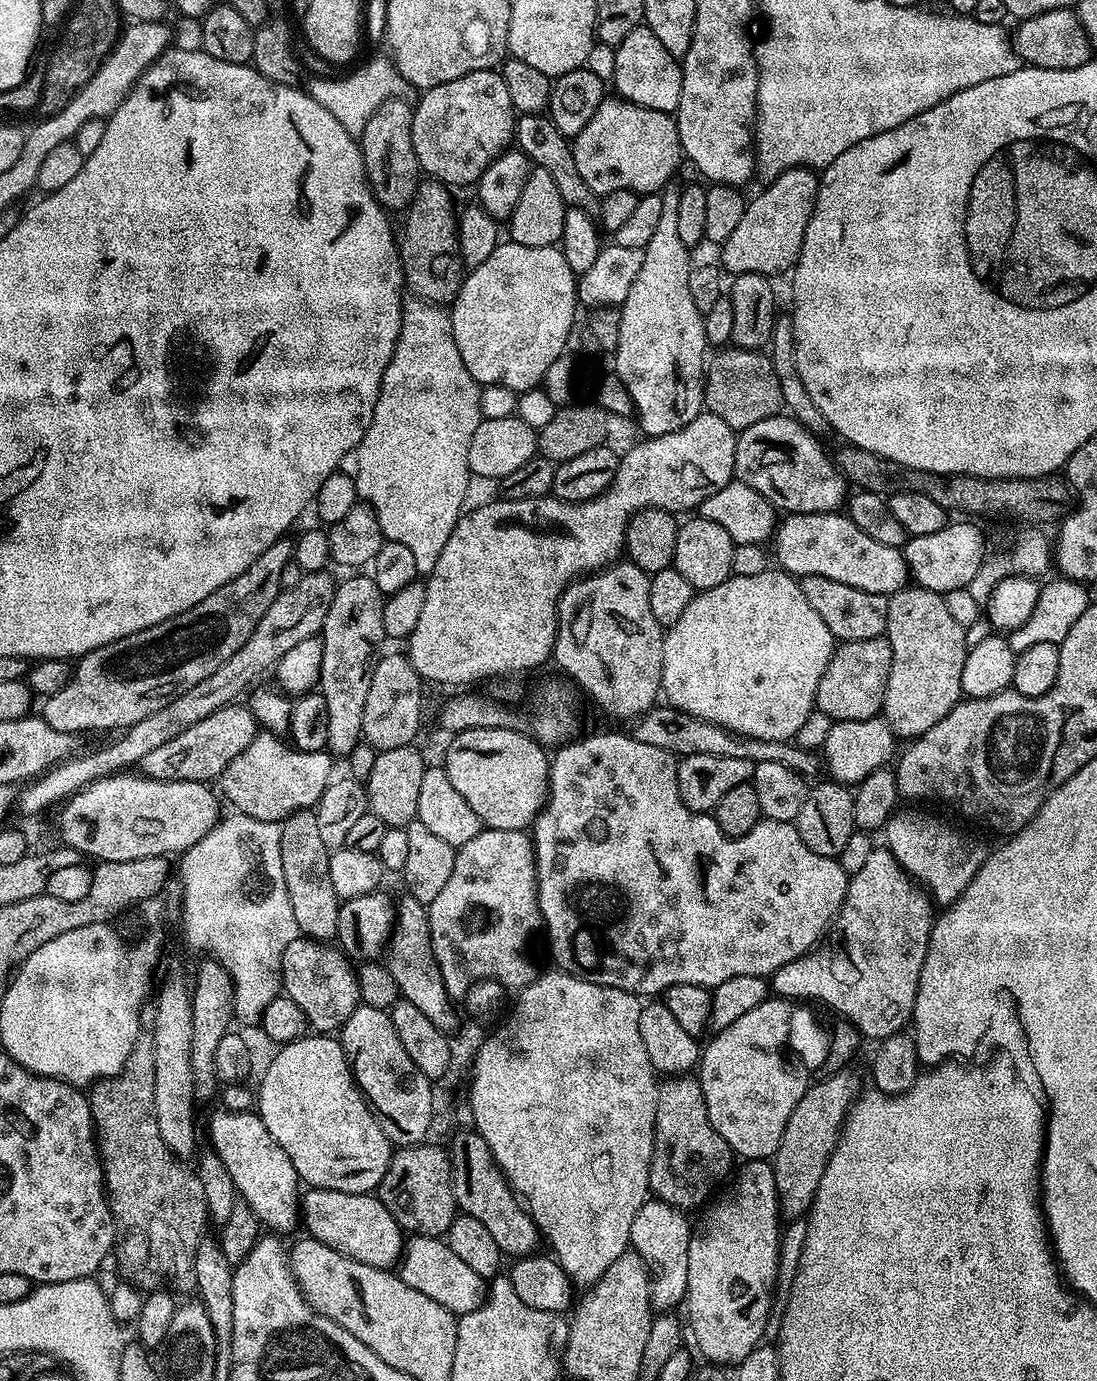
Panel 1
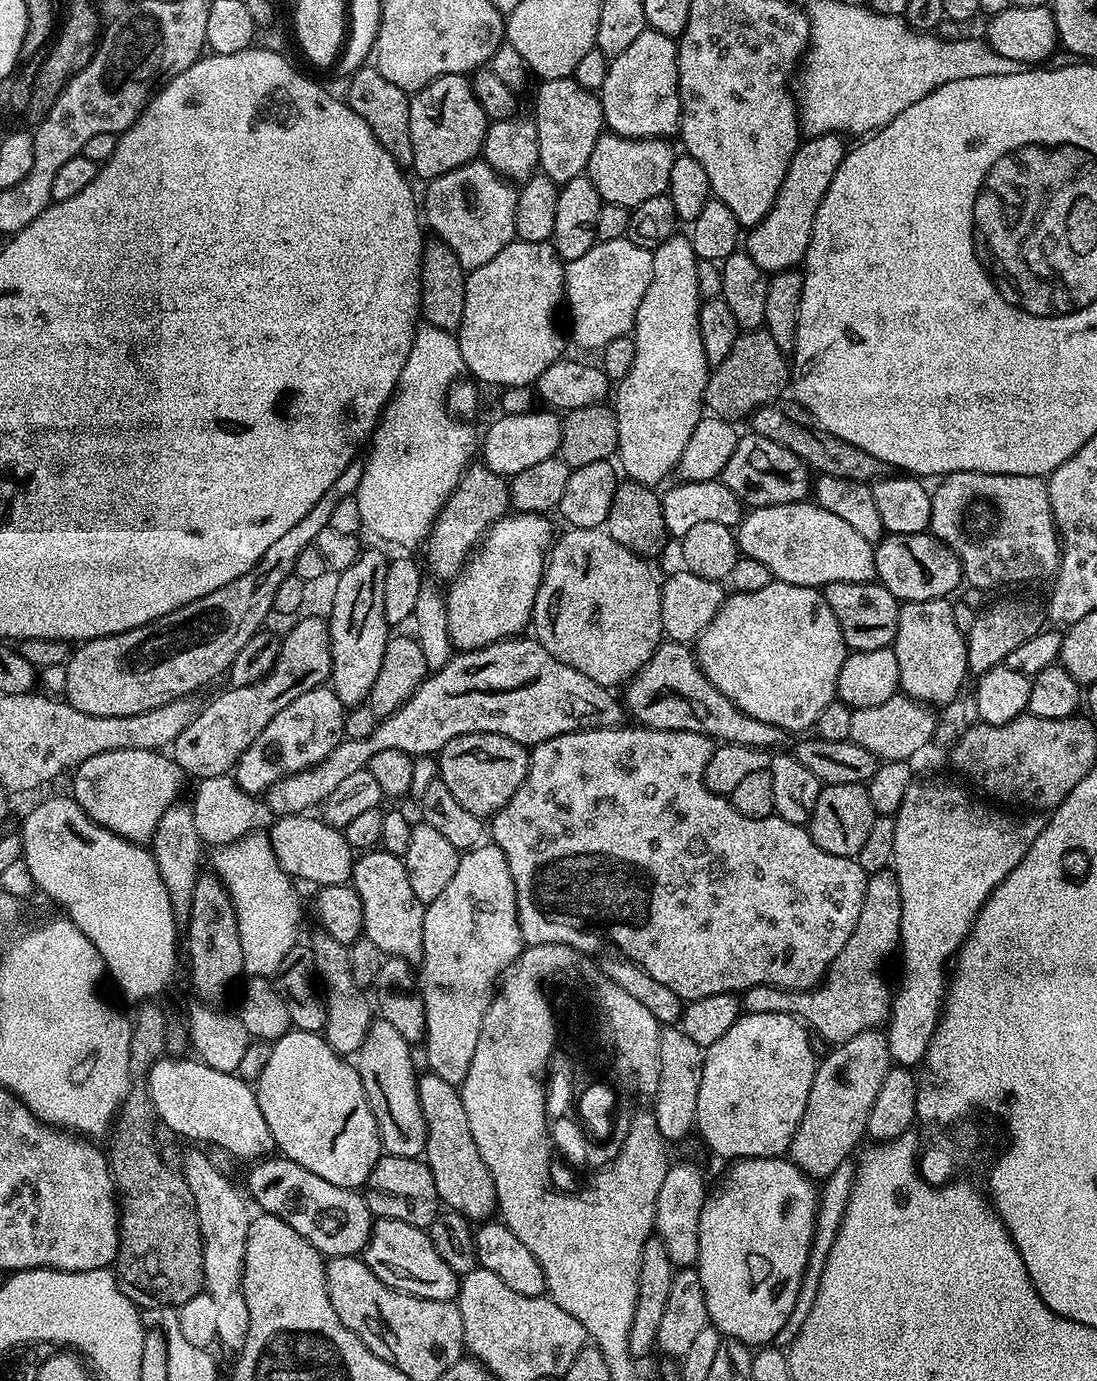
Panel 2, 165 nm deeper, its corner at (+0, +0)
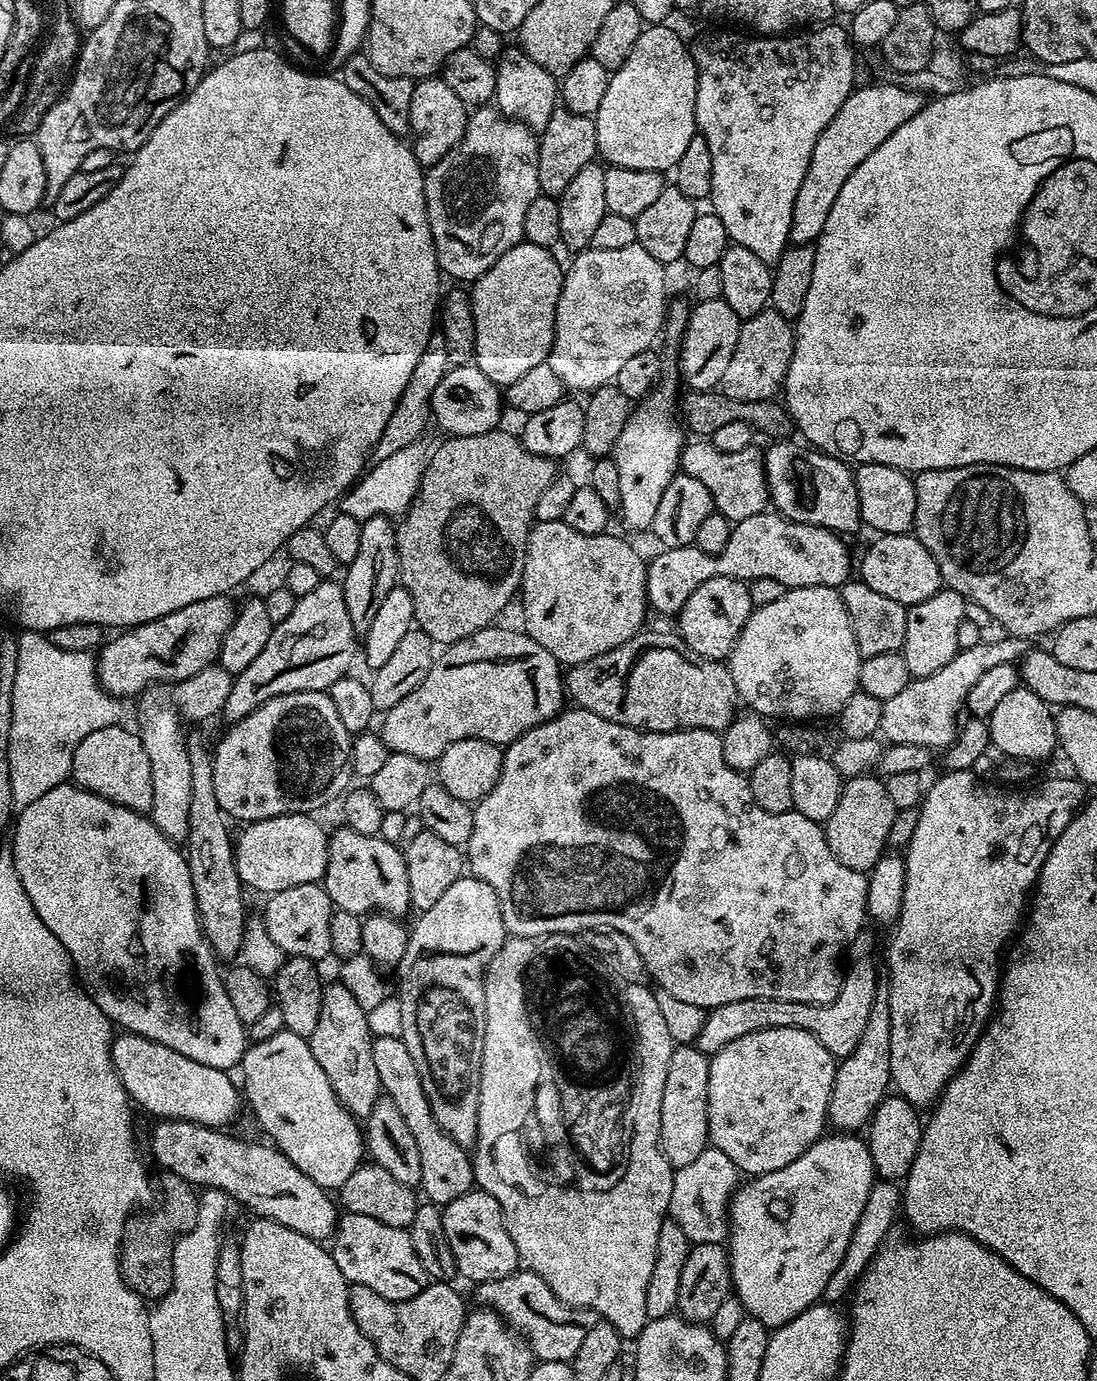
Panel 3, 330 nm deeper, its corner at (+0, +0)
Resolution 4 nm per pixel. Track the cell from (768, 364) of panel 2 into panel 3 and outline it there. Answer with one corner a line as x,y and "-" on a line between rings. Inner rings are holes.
771,306
743,321
738,330
738,346
734,346
734,354
726,366
726,374
722,374
719,391
726,398
738,402
758,402
779,397
786,374
790,370
795,341
793,325

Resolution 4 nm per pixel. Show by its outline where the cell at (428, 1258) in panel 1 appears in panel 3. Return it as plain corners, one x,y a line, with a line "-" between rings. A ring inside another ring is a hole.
344,1212
336,1221
336,1235
330,1241
330,1251
338,1270
349,1285
370,1286
374,1294
391,1300
409,1300
428,1287
430,1277
414,1250
409,1229
386,1226
378,1218
366,1218
366,1214

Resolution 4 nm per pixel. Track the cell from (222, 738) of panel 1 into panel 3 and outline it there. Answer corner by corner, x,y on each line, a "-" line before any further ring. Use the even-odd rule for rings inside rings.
321,579
320,584
314,586
314,590
310,590
310,594
297,599
290,616
281,624
273,627
270,642
266,642
262,654
258,654
258,658
254,658
254,662
250,662
246,670
242,670
234,677
230,698
226,698
226,706
222,713
223,719
228,719
228,722
241,720
254,710
258,710
258,706
286,694
327,693
328,687
338,682
338,678
349,675
353,671
352,663
355,660
358,660
358,633
350,622
350,610
346,610
343,587
335,579

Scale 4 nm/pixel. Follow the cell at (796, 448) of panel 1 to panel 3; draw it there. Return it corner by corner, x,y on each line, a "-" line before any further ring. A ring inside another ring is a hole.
704,438
685,443
684,451
680,453
680,472
690,478
698,478
698,482
710,490
715,511
731,522
750,518
769,507
764,452
756,449
756,446
733,452
719,452
715,444

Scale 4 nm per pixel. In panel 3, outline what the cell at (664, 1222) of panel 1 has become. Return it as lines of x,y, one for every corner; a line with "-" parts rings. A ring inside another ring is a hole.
707,1147
690,1162
690,1166
675,1169
672,1177
672,1193
668,1216
682,1231
693,1245
700,1243
716,1243
723,1245
728,1239
728,1206
732,1203
732,1193
741,1183
742,1173
739,1168
722,1154
722,1150

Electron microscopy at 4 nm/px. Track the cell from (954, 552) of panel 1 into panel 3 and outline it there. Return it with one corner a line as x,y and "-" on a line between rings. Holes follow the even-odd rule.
886,532
877,535
875,539
865,550
864,557
858,560
858,576
866,582
866,586
871,586
878,590
878,594
886,594
886,598
894,598
894,602
905,606
922,602
940,591
942,581
938,562
916,535

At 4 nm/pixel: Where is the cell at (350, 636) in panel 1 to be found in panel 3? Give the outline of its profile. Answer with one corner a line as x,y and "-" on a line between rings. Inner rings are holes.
375,516
363,521
362,542
354,562
346,566
348,572
342,579
346,610
350,610
350,622
358,634
367,634
370,622
374,622
382,598
390,594
390,590
397,587
400,567
398,566
398,550
396,549
397,525
387,516

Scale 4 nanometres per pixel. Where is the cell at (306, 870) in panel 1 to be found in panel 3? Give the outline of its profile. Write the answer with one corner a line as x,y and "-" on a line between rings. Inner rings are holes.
328,982
324,985
322,1014
318,1014
318,1027
312,1036
307,1037
314,1058
318,1058
318,1064
322,1066
322,1070
326,1070
326,1076
330,1078
330,1086
334,1086
340,1101
357,1118
367,1118
382,1092
378,1070
374,1067
374,1050
372,1049
374,1031
372,1032
371,1026
368,1025
368,1018
370,1018
369,1013
358,1004
347,986
341,982
335,982
335,984

